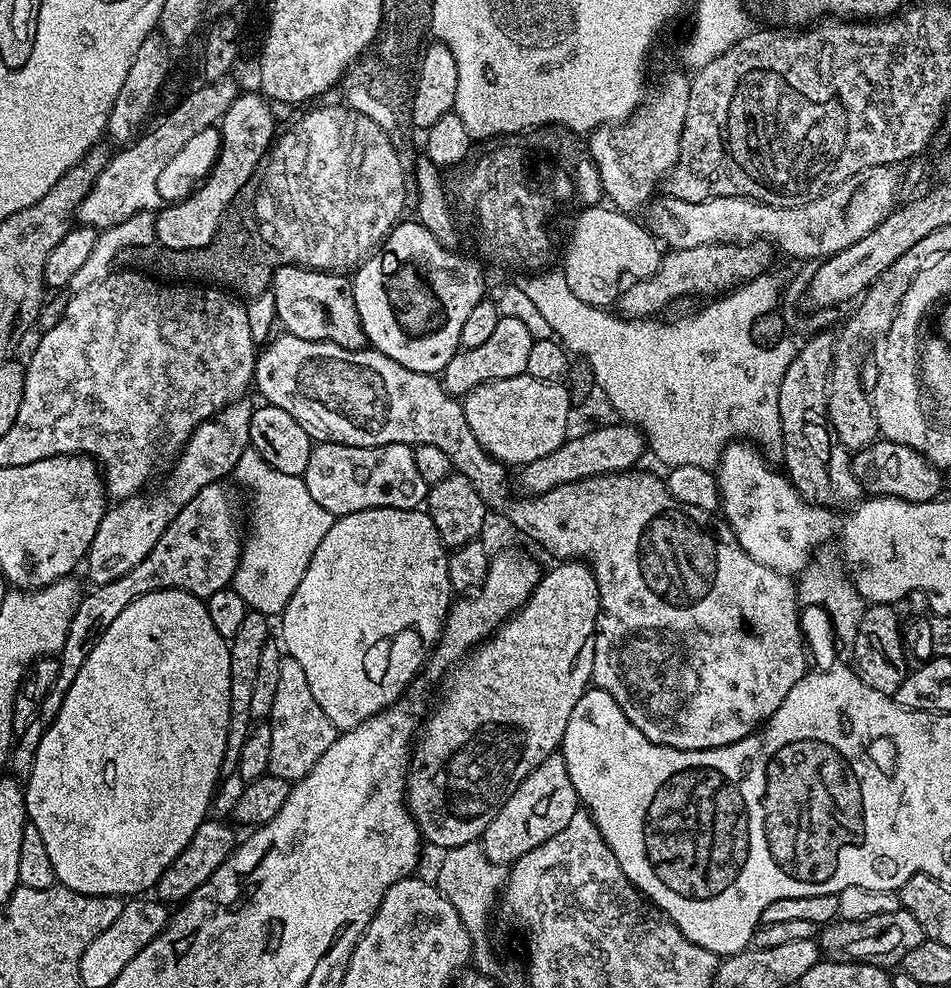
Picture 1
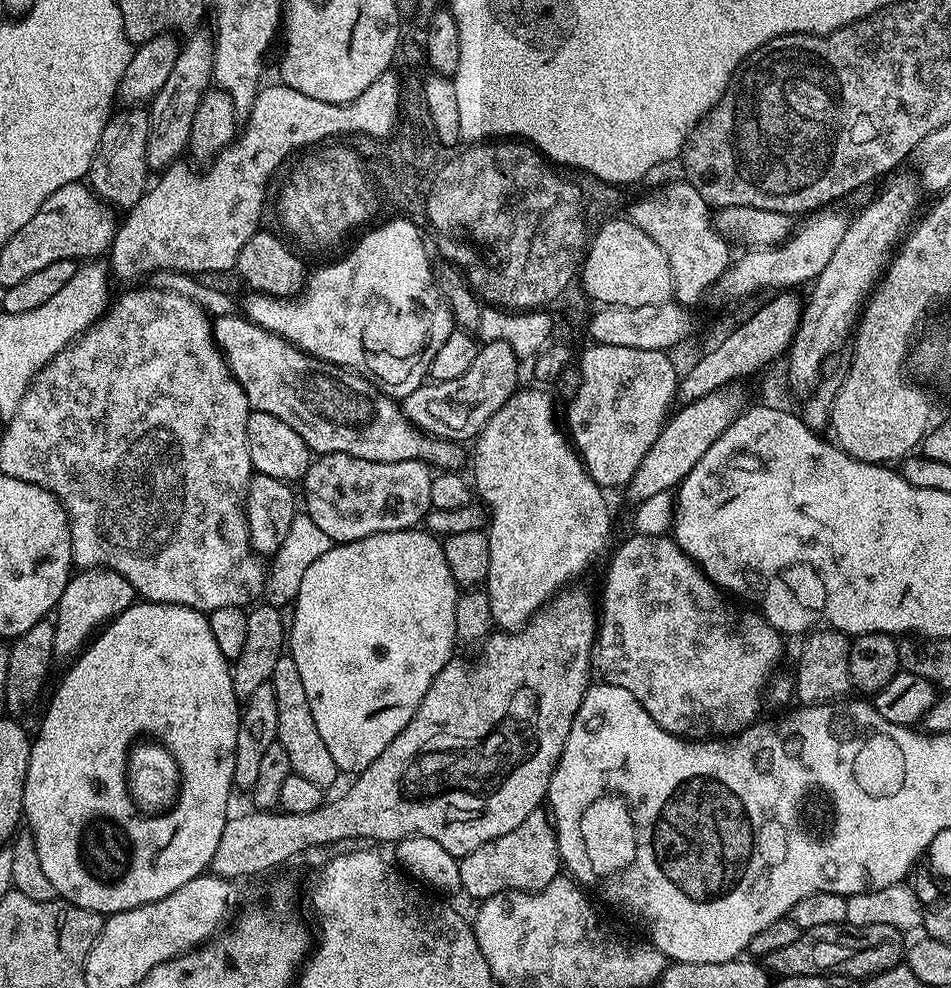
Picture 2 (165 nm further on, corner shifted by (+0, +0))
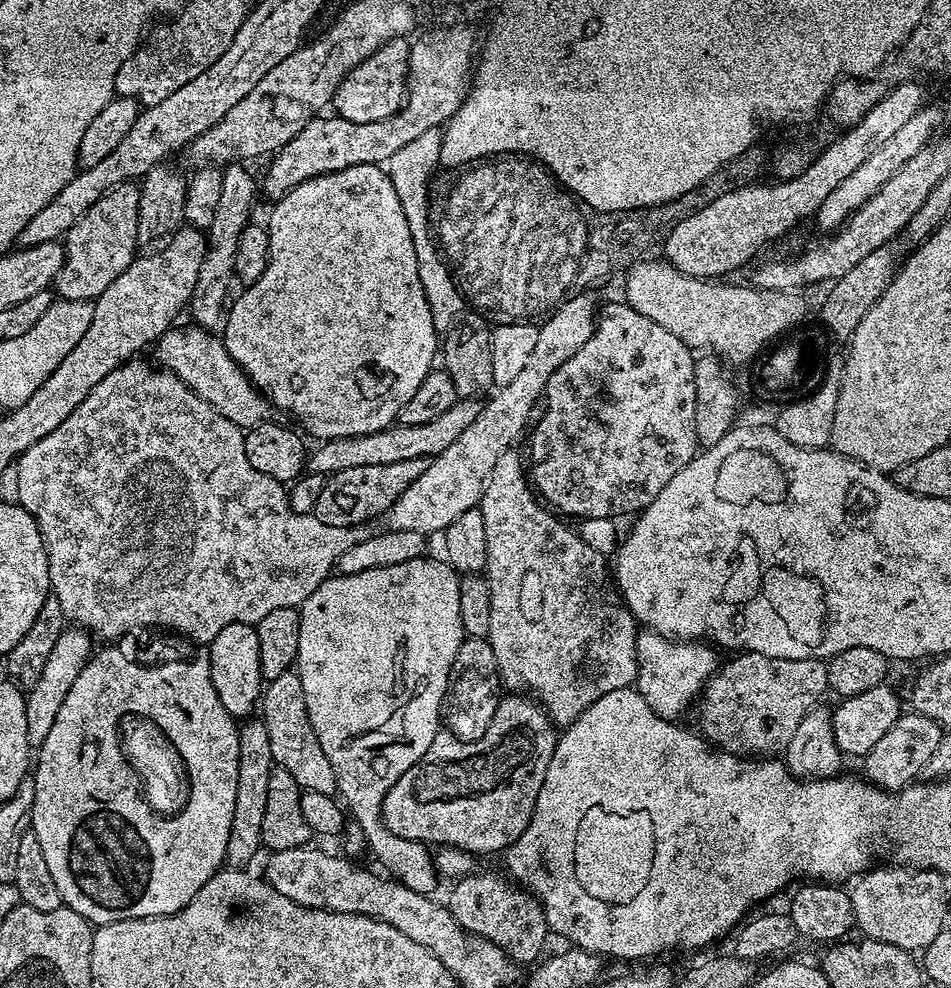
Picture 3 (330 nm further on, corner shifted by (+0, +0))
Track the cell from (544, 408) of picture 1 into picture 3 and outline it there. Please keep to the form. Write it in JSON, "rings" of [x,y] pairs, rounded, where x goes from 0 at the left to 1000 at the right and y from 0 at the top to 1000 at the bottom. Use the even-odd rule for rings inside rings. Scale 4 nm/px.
{"rings":[[[543,455],[530,457],[528,464],[519,468],[519,476],[515,476],[515,484],[511,488],[503,513],[507,525],[511,528],[511,561],[513,562],[511,582],[515,593],[515,638],[511,647],[513,653],[519,658],[522,676],[526,679],[527,689],[533,695],[534,692],[538,695],[535,697],[554,698],[558,701],[567,712],[572,714],[572,720],[586,735],[596,735],[605,731],[621,713],[629,706],[633,706],[633,702],[641,702],[641,698],[666,695],[671,678],[669,665],[671,629],[665,624],[665,619],[656,611],[656,604],[652,602],[652,596],[648,594],[645,580],[641,578],[640,568],[632,559],[625,557],[625,553],[618,553],[605,533],[596,534],[592,530],[594,527],[584,517],[573,513],[557,489],[552,467],[551,470],[547,467]]]}

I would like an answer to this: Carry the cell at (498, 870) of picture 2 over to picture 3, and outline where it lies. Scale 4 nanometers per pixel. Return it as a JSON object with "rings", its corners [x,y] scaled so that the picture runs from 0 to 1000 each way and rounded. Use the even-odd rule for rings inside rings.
{"rings":[[[503,883],[485,887],[476,894],[479,896],[469,908],[469,914],[477,929],[491,943],[519,953],[548,977],[555,978],[567,973],[570,968],[568,963],[571,962],[576,947],[578,948],[574,925],[568,912],[554,899],[539,893],[533,886]]]}

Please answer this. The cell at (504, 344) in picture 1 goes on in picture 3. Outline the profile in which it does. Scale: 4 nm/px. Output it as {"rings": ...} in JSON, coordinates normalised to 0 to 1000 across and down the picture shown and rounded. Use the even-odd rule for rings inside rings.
{"rings":[[[484,403],[481,404],[477,411],[473,411],[473,415],[469,415],[469,419],[456,423],[456,427],[417,428],[413,432],[404,433],[393,439],[342,445],[335,450],[336,454],[329,462],[327,459],[323,463],[323,477],[336,478],[344,484],[351,478],[368,476],[372,472],[406,472],[414,468],[427,468],[431,464],[456,463],[465,455],[469,455],[469,451],[473,451],[473,447],[477,447],[477,443],[482,443],[482,439],[486,439],[486,435],[490,435],[490,431],[494,431],[498,423],[503,423],[506,412],[504,404]]]}

